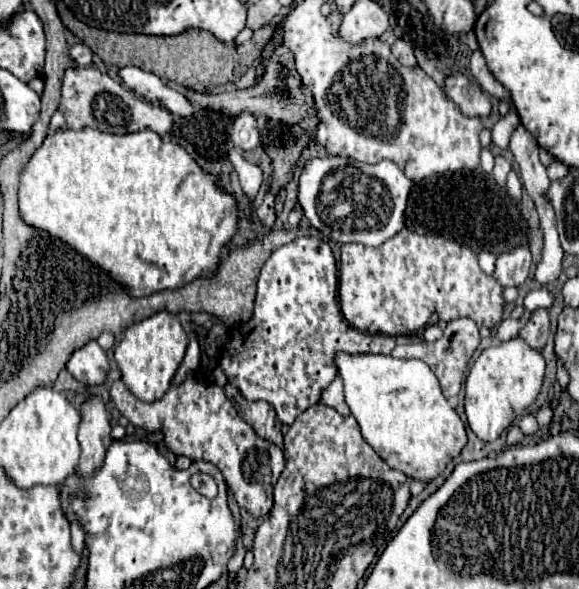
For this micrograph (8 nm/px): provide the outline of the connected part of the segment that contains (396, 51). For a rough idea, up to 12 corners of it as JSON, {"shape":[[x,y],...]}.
{"shape":[[396,40],[394,54],[404,66],[416,66],[414,50],[408,42]]}

